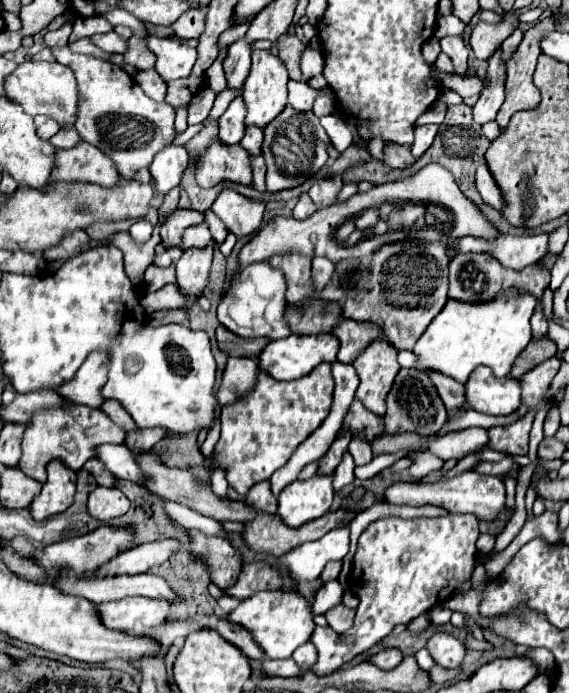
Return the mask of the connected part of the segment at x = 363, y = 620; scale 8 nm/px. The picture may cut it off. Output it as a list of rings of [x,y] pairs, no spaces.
[[[449,513],[435,519],[385,517],[373,521],[359,537],[349,575],[349,591],[359,597],[355,625],[343,635],[335,633],[329,626],[316,626],[313,643],[319,657],[309,671],[319,677],[337,671],[343,663],[349,663],[353,657],[385,639],[395,625],[407,625],[455,595],[459,585],[467,581],[475,569],[477,537],[479,529],[475,515]]]

